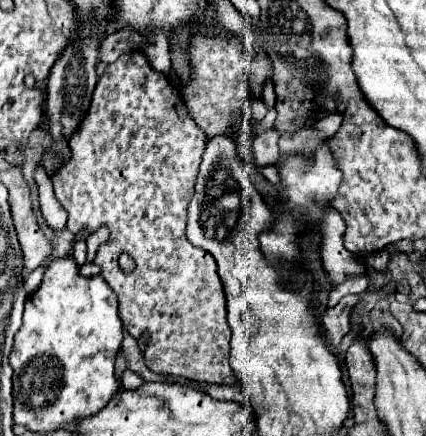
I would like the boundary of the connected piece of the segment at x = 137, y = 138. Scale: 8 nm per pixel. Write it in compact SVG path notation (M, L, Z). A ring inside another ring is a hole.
M129 51L123 53L115 63L107 65L103 77L99 77L95 91L93 91L93 99L89 105L89 111L85 115L85 119L81 121L79 129L69 137L69 149L71 149L71 161L67 165L63 165L59 171L55 171L51 175L53 187L55 187L55 195L59 199L59 203L67 209L69 213L69 221L67 221L67 229L71 233L87 233L93 235L99 227L107 227L111 231L111 241L103 243L99 247L97 259L95 263L103 269L103 277L107 279L107 283L111 285L111 289L117 293L119 297L119 315L123 319L125 329L129 331L131 337L141 339L143 335L147 335L147 349L145 349L145 363L153 373L161 373L161 375L181 375L187 379L201 379L207 383L225 383L225 385L235 385L239 383L239 379L235 377L231 365L229 365L229 325L227 325L227 311L225 311L225 295L223 295L223 287L217 275L217 263L213 259L211 253L191 245L191 241L185 237L185 225L187 225L187 205L191 201L193 195L193 187L195 187L195 171L199 171L199 159L203 155L203 147L207 143L207 135L197 127L197 123L189 117L189 113L185 109L179 111L181 103L181 95L179 89L175 85L171 85L171 81L155 71L147 57L141 51ZM121 253L129 253L137 267L131 273L123 273L117 265L117 259Z

